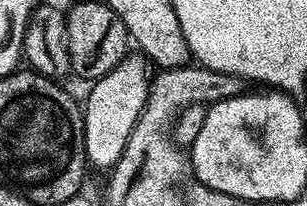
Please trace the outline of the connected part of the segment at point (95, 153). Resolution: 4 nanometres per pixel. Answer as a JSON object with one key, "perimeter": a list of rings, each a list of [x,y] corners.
{"perimeter":[[[129,53],[103,78],[96,80],[88,97],[83,113],[87,160],[92,166],[109,169],[120,159],[136,122],[143,112],[151,88],[150,62],[141,53]]]}

